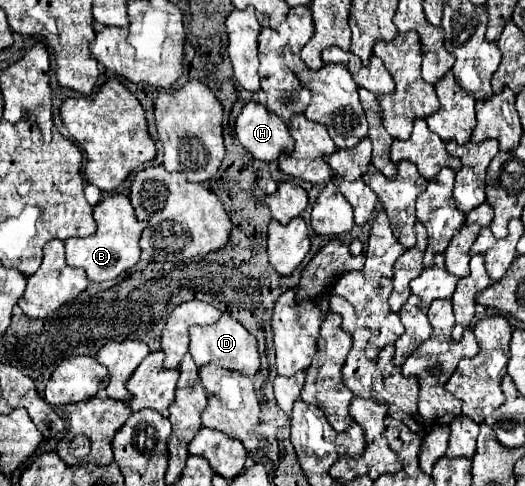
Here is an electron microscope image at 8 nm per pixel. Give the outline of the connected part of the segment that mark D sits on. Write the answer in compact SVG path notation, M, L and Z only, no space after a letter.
M223 314L219 322L211 326L191 326L189 328L189 352L193 360L203 364L219 364L229 370L237 370L245 376L253 376L259 370L259 352L257 352L257 340L251 336L235 318L229 314Z

